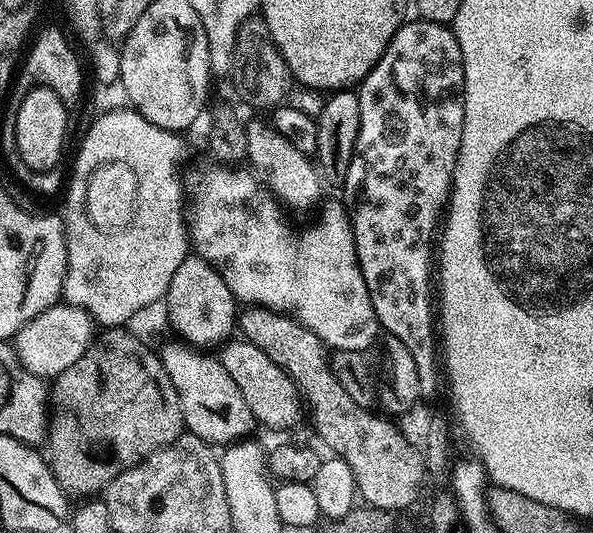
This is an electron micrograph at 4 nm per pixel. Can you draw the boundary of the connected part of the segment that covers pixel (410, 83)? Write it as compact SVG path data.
M422 19L408 20L400 25L393 35L393 39L385 47L381 59L369 71L369 75L357 86L359 106L361 107L361 123L355 151L358 160L363 160L363 190L359 193L359 202L355 205L355 213L350 214L351 230L355 236L355 250L361 267L361 275L365 279L365 287L369 287L369 299L373 303L373 311L379 320L380 330L384 334L401 339L409 355L413 355L413 363L417 363L417 379L419 391L424 398L431 399L439 389L439 373L441 377L441 341L437 336L437 305L433 300L433 246L437 241L437 234L441 229L441 222L445 217L445 210L449 205L451 184L455 174L457 155L461 147L463 134L463 84L465 83L465 67L461 47L457 43L454 32L448 26L438 25L432 21Z

